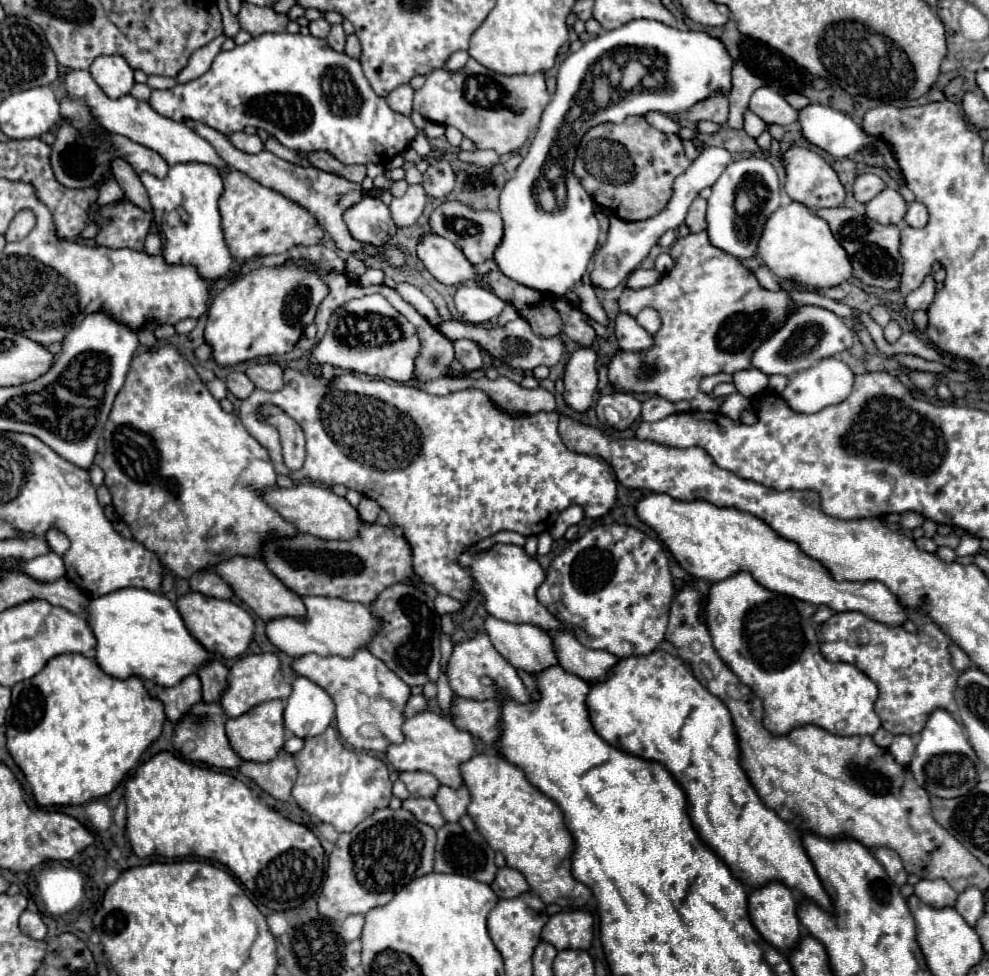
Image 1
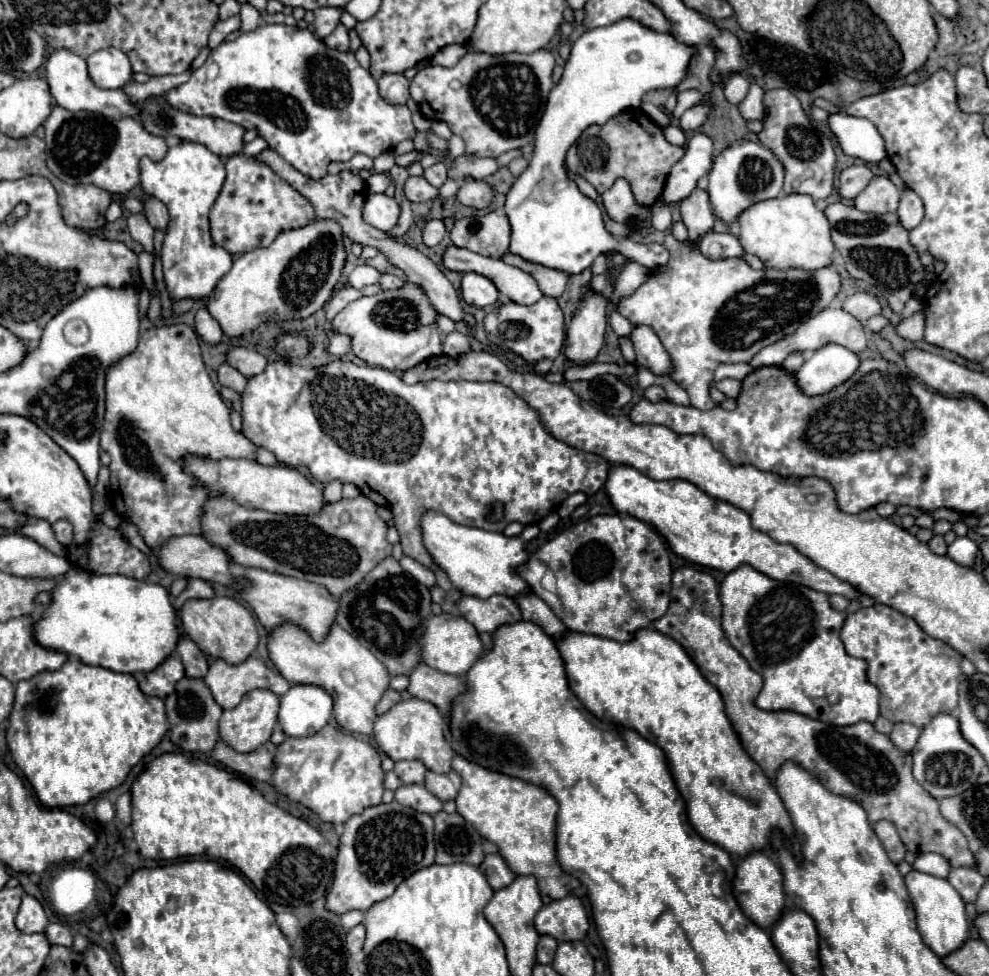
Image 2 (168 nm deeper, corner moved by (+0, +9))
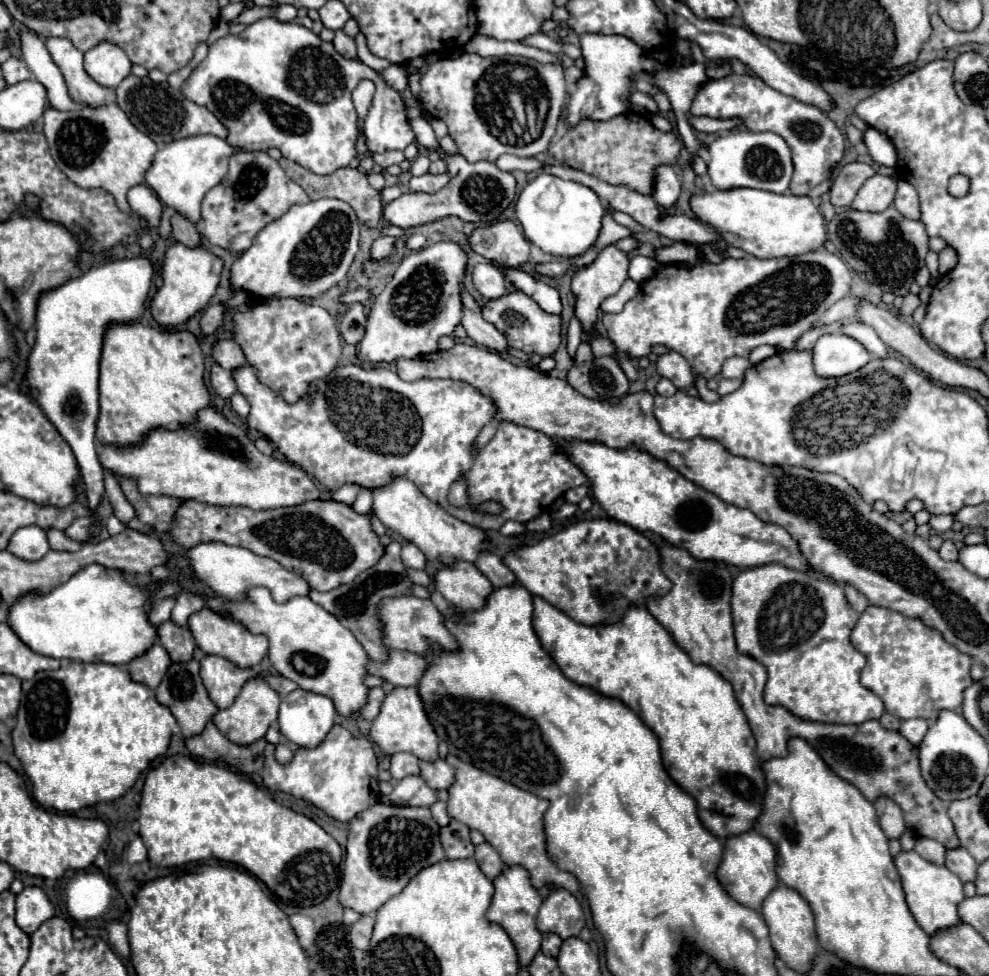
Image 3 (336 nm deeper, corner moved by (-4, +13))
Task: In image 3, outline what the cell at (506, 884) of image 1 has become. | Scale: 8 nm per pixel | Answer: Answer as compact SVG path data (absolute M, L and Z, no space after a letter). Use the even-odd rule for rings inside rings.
M484 842L484 844L476 846L474 860L478 862L480 870L484 872L484 876L486 876L488 880L494 880L494 878L496 878L496 876L500 876L500 874L504 872L504 868L506 868L506 866L504 866L504 862L500 860L498 852L496 852L488 842Z

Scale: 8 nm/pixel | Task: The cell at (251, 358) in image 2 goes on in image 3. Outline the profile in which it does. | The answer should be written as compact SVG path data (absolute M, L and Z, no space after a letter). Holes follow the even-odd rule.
M230 338L218 340L218 344L214 346L212 356L214 356L214 360L216 360L222 368L228 368L228 370L236 370L236 368L248 366L242 348L240 348L234 340L230 340Z

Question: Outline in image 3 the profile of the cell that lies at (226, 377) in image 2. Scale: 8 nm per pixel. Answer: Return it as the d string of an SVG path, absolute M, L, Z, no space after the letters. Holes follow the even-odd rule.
M214 364L210 370L210 382L222 398L230 398L236 392L236 380L232 376L232 370L224 370L218 364Z

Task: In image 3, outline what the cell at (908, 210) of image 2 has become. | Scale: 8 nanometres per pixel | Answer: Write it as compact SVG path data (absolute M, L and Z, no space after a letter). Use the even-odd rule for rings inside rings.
M898 180L898 192L896 192L896 198L894 198L894 208L902 216L906 216L910 220L920 220L920 198L918 198L918 192L906 180Z

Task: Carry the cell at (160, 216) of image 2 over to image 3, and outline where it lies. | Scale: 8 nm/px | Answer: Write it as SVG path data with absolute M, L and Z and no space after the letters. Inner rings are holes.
M174 214L170 218L170 224L172 224L172 236L174 236L174 240L178 240L178 242L182 242L186 246L196 246L196 244L202 242L200 234L196 232L196 226L190 220L186 220L184 216Z

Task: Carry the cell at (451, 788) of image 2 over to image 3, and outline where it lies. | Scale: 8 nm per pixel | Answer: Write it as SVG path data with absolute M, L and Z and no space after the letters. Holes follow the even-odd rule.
M446 760L420 762L420 776L434 790L448 790L456 778L456 770Z

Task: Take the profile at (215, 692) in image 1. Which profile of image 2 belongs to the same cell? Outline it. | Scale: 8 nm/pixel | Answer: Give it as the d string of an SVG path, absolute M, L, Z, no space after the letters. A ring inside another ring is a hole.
M180 634L180 640L176 644L176 654L180 656L186 676L190 678L204 678L208 672L208 658L200 652L200 648L186 636Z

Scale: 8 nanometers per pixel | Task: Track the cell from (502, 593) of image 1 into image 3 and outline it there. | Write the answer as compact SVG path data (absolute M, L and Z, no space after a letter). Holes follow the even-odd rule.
M396 478L394 482L372 490L372 494L374 494L372 502L374 516L380 518L392 532L414 542L428 560L436 560L442 566L452 566L456 560L476 562L478 556L488 548L490 540L484 530L448 514L436 502L428 500L410 480Z

